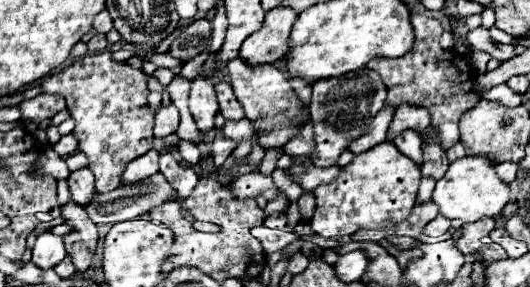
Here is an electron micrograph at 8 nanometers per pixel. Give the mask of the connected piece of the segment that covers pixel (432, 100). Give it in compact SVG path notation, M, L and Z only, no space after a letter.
M411 16L411 24L415 30L413 48L401 58L373 58L367 68L375 70L385 82L389 90L389 106L425 106L431 112L431 126L437 126L437 130L441 130L441 146L449 150L453 144L459 142L457 122L461 114L465 114L465 110L471 110L479 102L479 98L475 96L477 70L469 66L467 80L467 62L463 60L463 56L451 54L449 50L443 50L439 46L439 38L443 34L443 26L439 20L429 16Z

